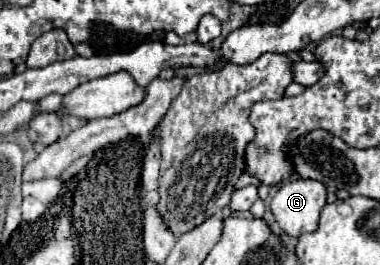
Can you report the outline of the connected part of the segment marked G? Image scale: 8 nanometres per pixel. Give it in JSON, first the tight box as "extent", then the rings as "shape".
{"extent":[271,180,327,236],"shape":[[[287,180],[271,196],[271,212],[289,236],[315,232],[321,208],[327,202],[327,190],[319,180]]]}

